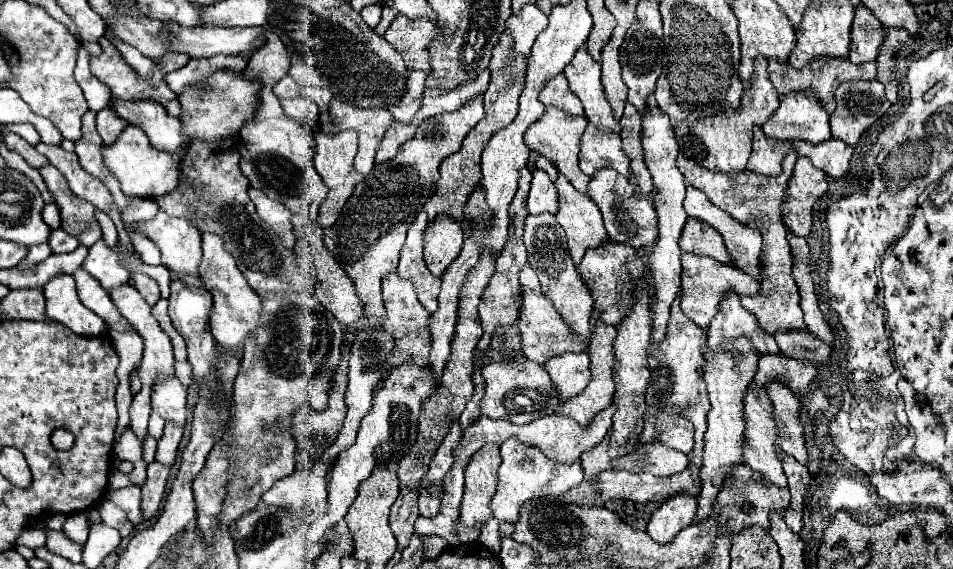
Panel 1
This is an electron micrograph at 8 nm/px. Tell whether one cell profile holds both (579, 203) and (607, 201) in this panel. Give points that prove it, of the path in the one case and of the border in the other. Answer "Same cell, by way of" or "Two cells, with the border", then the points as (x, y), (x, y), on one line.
Two cells, with the border (587, 193), (601, 211), (602, 223), (605, 225), (610, 241)

